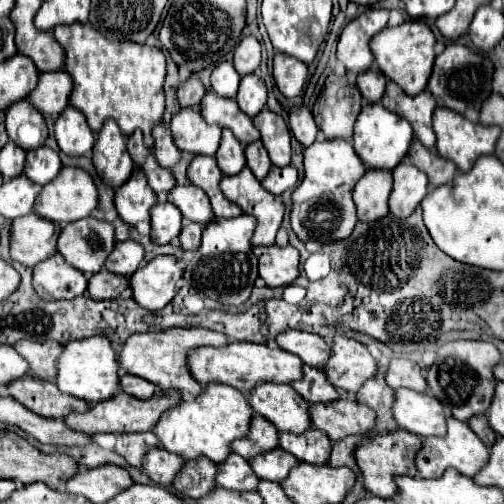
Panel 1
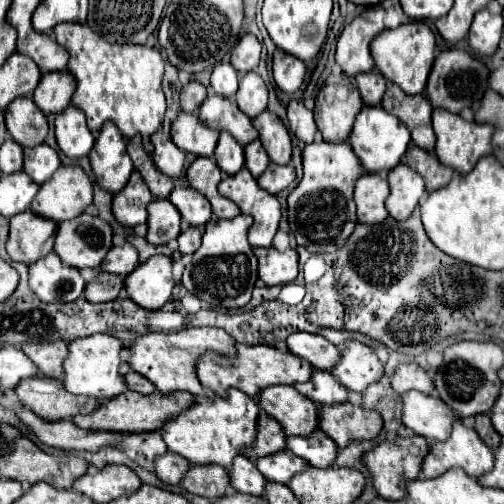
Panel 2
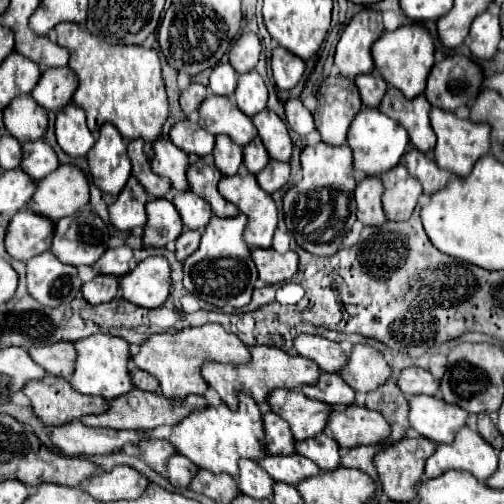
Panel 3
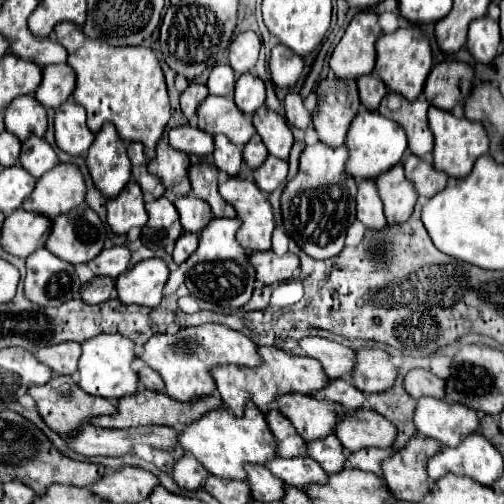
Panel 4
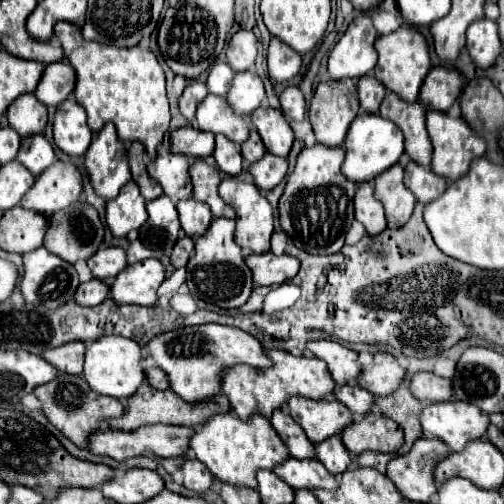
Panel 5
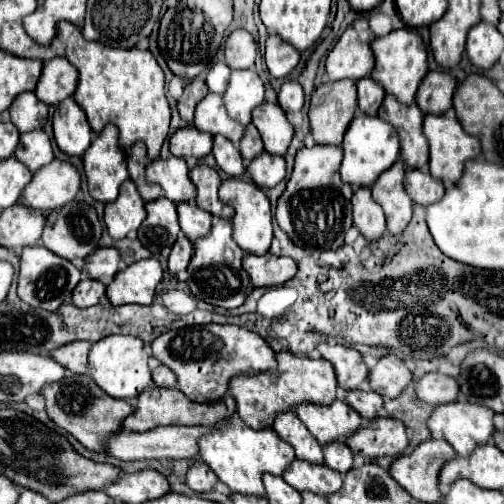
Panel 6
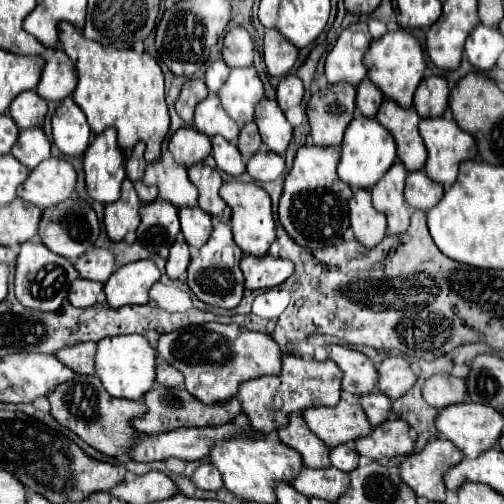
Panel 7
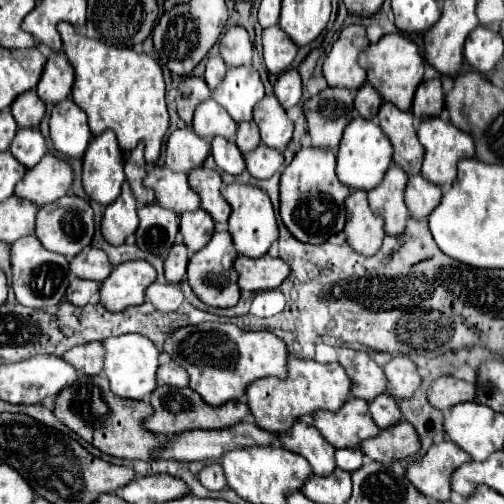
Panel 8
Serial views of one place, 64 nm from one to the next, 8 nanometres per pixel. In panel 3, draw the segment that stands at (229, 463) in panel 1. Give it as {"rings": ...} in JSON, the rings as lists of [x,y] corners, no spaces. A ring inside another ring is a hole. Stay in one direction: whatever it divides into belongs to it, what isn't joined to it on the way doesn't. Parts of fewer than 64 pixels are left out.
{"rings":[[[240,460],[240,474],[238,474],[240,490],[252,498],[272,498],[276,480],[268,476],[254,460]]]}

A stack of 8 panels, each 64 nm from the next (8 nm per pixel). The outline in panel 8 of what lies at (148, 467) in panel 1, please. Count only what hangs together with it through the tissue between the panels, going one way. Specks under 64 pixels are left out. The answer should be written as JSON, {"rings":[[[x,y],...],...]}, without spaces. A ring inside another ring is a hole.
{"rings":[[[210,464],[206,466],[200,474],[198,474],[200,482],[208,488],[208,490],[222,490],[226,486],[226,478],[224,478],[224,470],[220,464]]]}

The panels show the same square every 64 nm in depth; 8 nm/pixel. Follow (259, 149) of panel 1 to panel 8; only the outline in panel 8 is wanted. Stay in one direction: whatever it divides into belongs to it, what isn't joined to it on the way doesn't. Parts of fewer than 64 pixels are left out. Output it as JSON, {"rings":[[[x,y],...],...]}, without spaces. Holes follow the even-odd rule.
{"rings":[[[240,122],[238,124],[238,134],[236,134],[236,144],[242,154],[254,150],[260,144],[260,132],[256,122]]]}

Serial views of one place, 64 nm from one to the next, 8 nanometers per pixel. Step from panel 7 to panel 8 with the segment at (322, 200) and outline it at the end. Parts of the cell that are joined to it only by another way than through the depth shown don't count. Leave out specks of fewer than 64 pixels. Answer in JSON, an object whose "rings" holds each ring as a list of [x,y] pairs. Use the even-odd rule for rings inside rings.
{"rings":[[[302,148],[280,176],[280,218],[292,236],[302,242],[322,244],[328,236],[338,234],[344,228],[344,200],[350,190],[336,178],[334,166],[336,156],[332,150]]]}

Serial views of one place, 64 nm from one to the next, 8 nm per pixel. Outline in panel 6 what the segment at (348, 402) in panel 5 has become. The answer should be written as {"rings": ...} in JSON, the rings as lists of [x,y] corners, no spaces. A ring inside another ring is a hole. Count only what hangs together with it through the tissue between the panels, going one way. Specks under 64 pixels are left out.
{"rings":[[[356,390],[356,392],[348,392],[346,402],[356,408],[360,412],[360,416],[370,422],[380,418],[382,414],[382,406],[384,406],[384,398],[372,390]]]}

